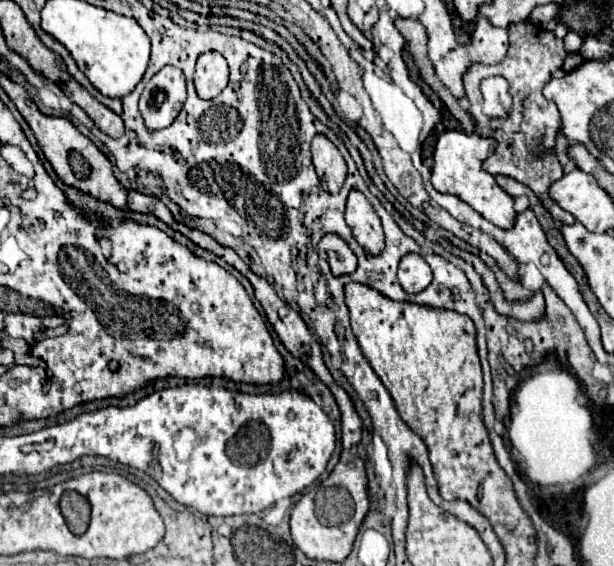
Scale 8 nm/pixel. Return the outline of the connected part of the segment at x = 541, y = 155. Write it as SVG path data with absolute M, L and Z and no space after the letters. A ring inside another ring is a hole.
M521 21L521 23L511 23L509 25L509 51L507 57L497 63L497 65L471 65L471 69L463 75L467 99L471 103L469 113L475 119L477 133L481 137L493 137L497 139L497 149L493 155L483 163L483 169L491 175L507 175L513 177L527 187L533 189L533 193L541 199L541 203L549 209L555 221L563 225L573 225L575 217L567 211L563 211L551 197L549 197L549 187L557 179L563 177L563 167L555 155L555 137L561 129L561 117L553 101L543 97L543 87L547 81L551 81L553 71L563 67L565 57L569 55L563 47L563 41L557 39L551 31L533 25L531 21ZM491 75L505 75L505 79L511 83L513 91L513 107L505 119L489 119L483 115L481 107L481 91L479 83L485 77ZM537 145L543 145L543 151L537 149Z

